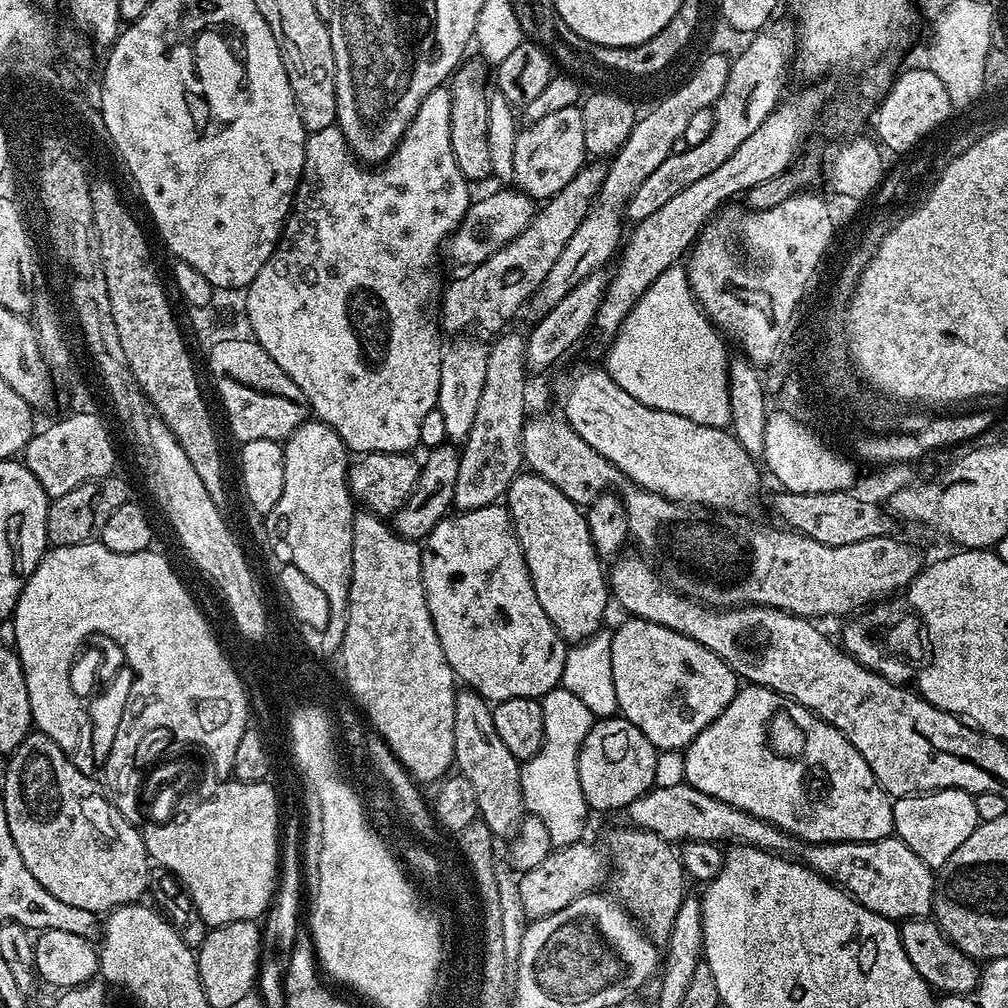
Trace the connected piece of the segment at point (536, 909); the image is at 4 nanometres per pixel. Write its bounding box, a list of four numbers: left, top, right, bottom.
[517,840,610,920]

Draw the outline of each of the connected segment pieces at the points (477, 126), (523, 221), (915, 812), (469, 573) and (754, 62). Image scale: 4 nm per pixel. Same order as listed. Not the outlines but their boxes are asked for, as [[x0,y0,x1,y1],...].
[[450,58,492,182],[446,190,537,266],[892,788,982,870],[420,502,566,702],[626,19,796,222]]

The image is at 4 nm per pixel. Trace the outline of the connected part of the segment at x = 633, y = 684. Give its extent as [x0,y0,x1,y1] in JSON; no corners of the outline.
[611,618,738,752]

